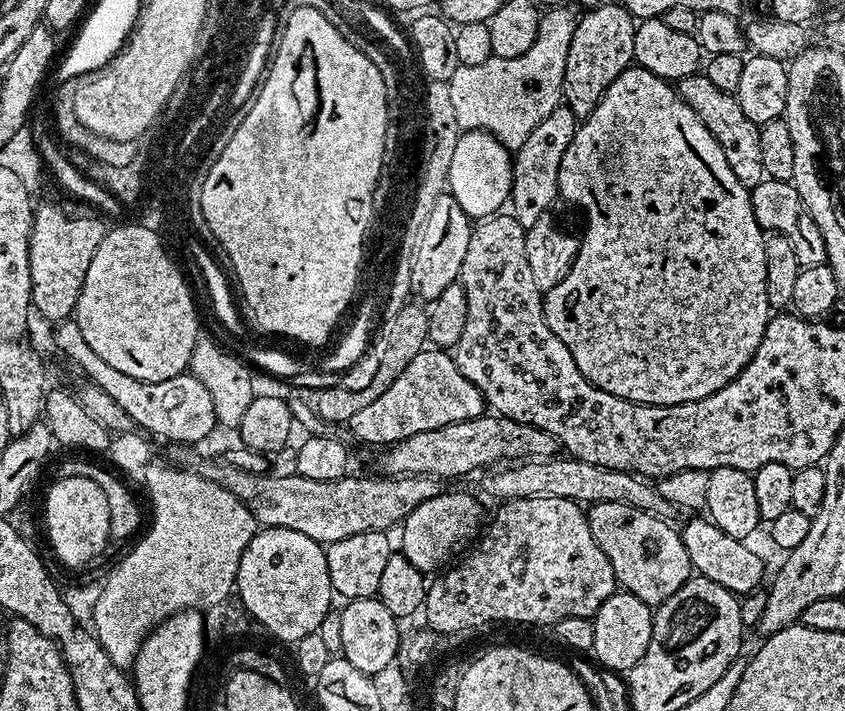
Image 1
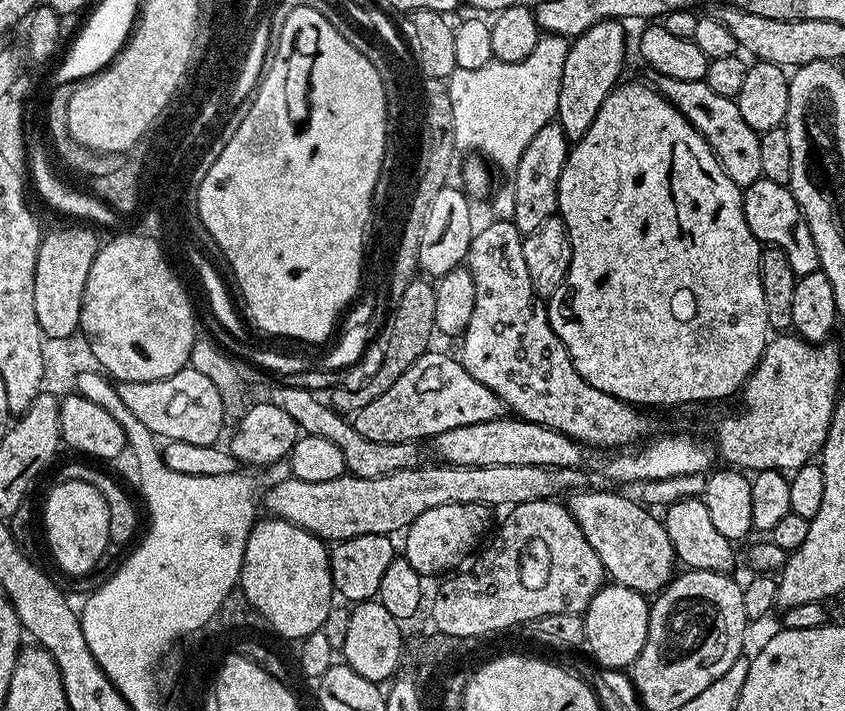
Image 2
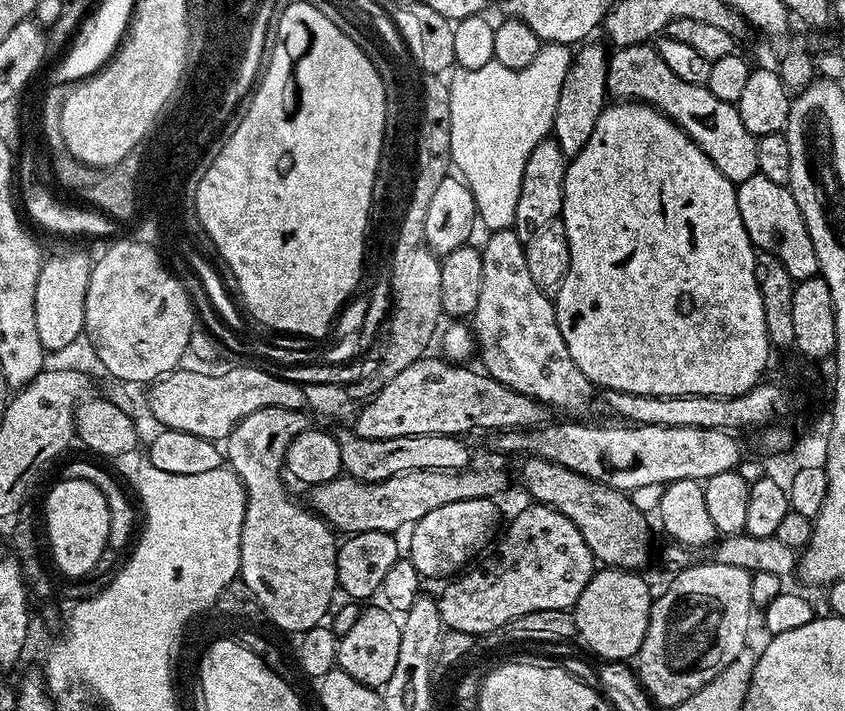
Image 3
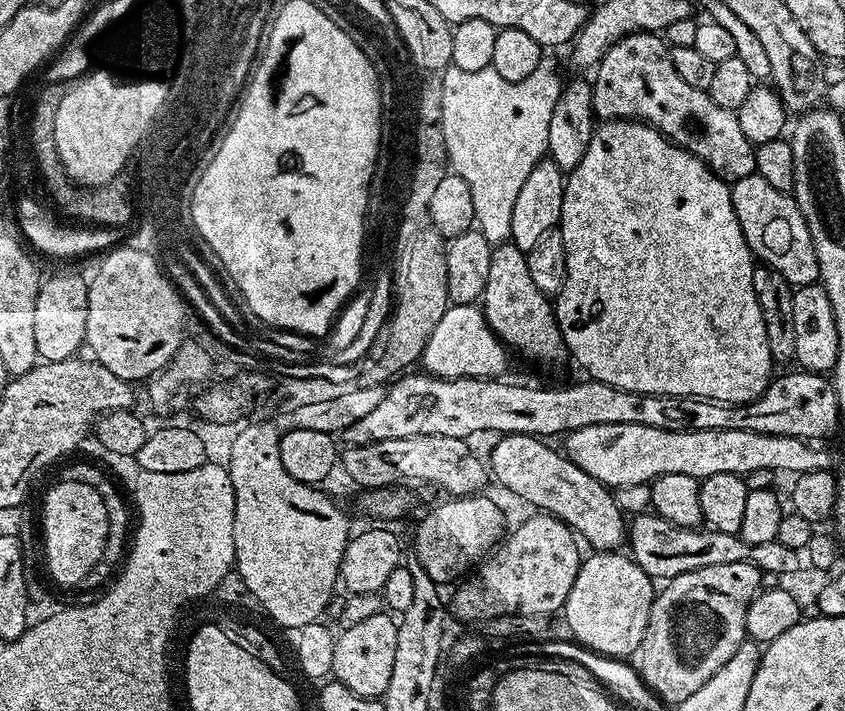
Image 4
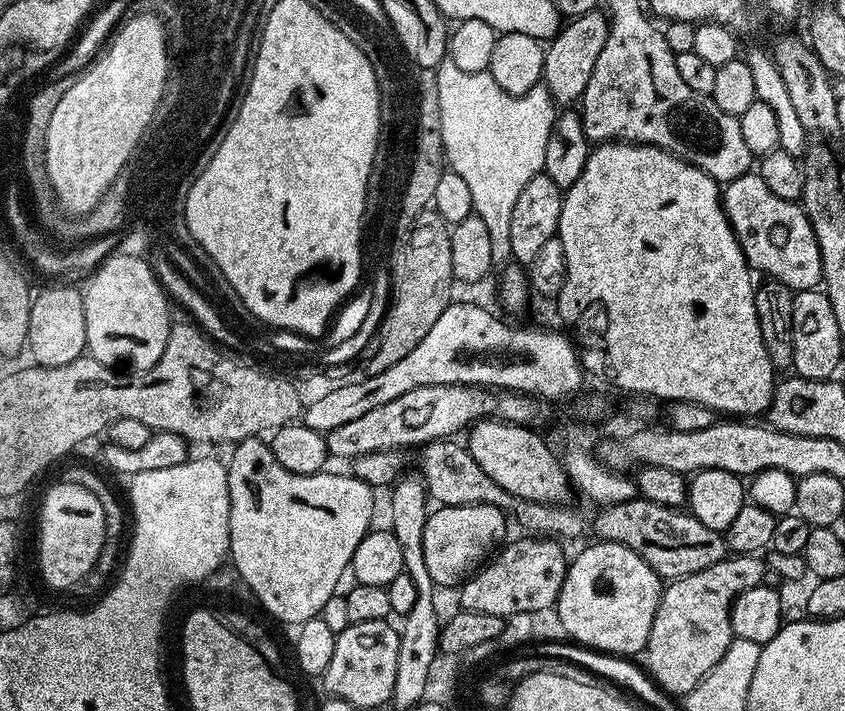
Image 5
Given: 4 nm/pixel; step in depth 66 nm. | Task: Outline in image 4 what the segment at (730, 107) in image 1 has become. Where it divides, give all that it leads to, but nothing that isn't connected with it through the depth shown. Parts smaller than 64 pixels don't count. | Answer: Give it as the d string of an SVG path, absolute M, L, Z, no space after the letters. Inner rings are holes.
M635 32L606 50L591 77L594 110L601 121L635 120L651 124L677 148L684 148L725 182L753 175L756 149L742 134L735 112L718 106L707 92L689 86L674 70L672 48L663 35Z

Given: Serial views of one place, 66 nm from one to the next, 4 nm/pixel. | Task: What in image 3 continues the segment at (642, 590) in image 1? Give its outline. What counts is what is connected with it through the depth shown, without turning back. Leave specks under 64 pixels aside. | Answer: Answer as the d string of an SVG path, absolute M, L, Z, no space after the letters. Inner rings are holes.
M537 456L527 457L521 464L524 465L520 468L520 480L531 499L566 514L578 526L578 534L586 538L586 546L590 546L593 557L601 565L640 570L647 562L649 517L634 506L631 495Z

